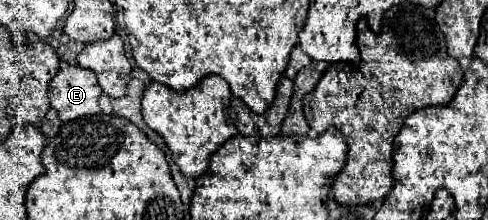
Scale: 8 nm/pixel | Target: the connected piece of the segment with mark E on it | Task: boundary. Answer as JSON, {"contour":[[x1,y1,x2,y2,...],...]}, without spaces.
{"contour":[[60,60,60,70,50,80,48,98,50,106,58,110,62,122,88,114,98,114,100,94,102,90,98,86,96,74,80,66,74,66,66,60]]}

